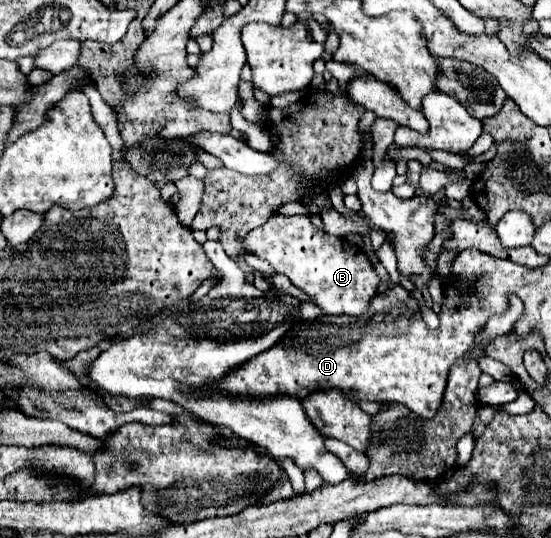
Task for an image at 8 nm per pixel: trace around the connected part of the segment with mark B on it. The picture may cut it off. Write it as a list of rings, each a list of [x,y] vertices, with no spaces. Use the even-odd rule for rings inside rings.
[[[278,216],[248,232],[244,246],[250,254],[266,260],[276,274],[290,278],[324,314],[360,316],[376,294],[380,278],[362,248],[352,248],[346,238],[332,238],[312,226],[310,216]]]

